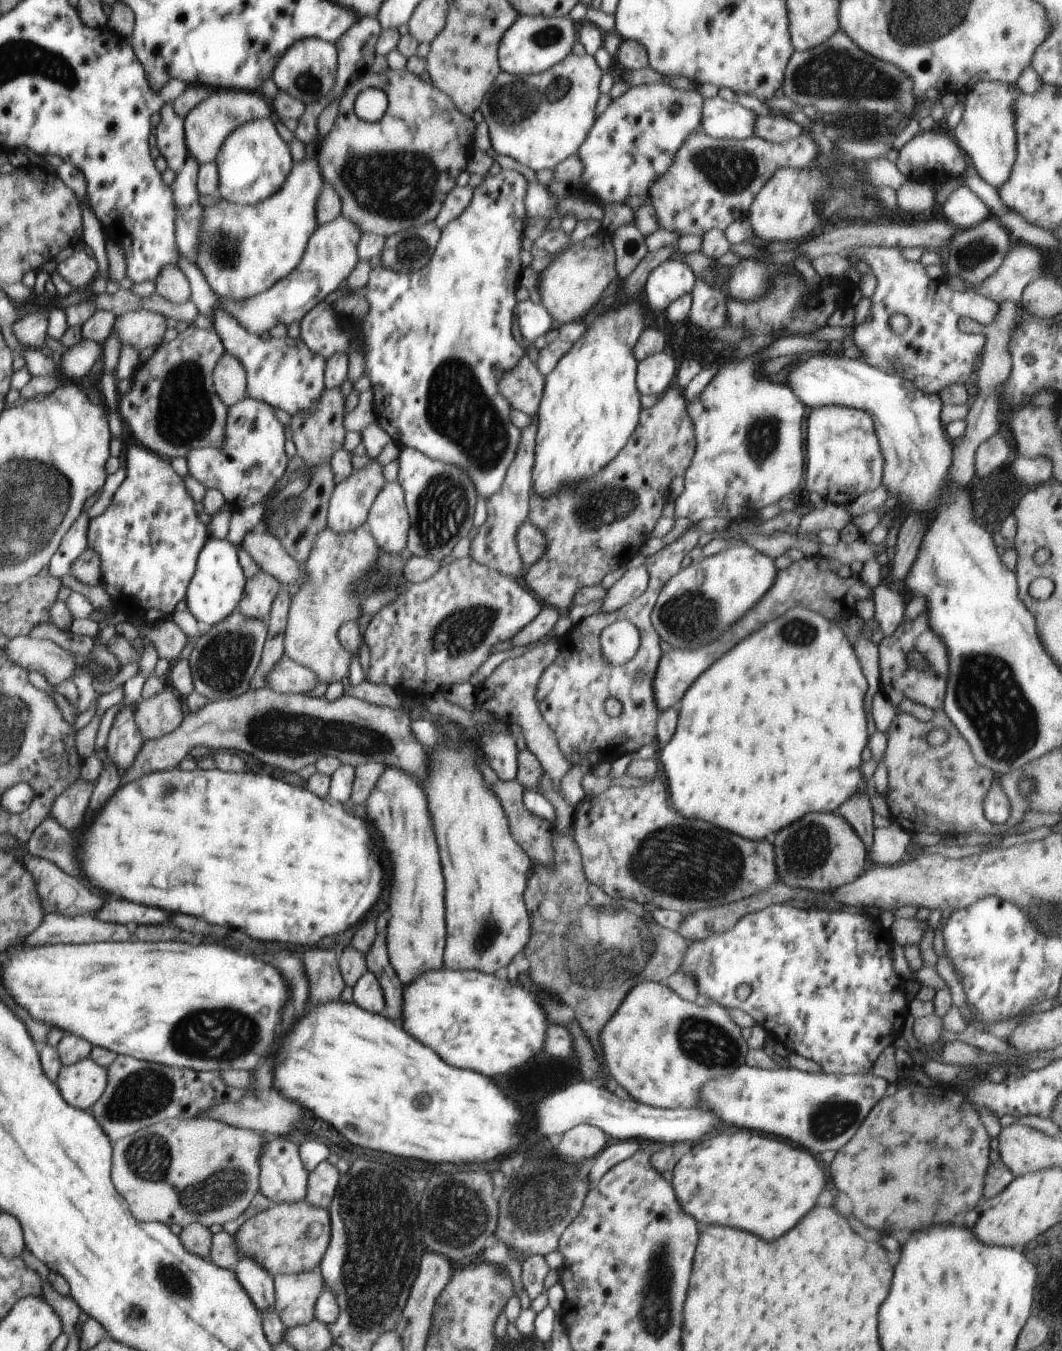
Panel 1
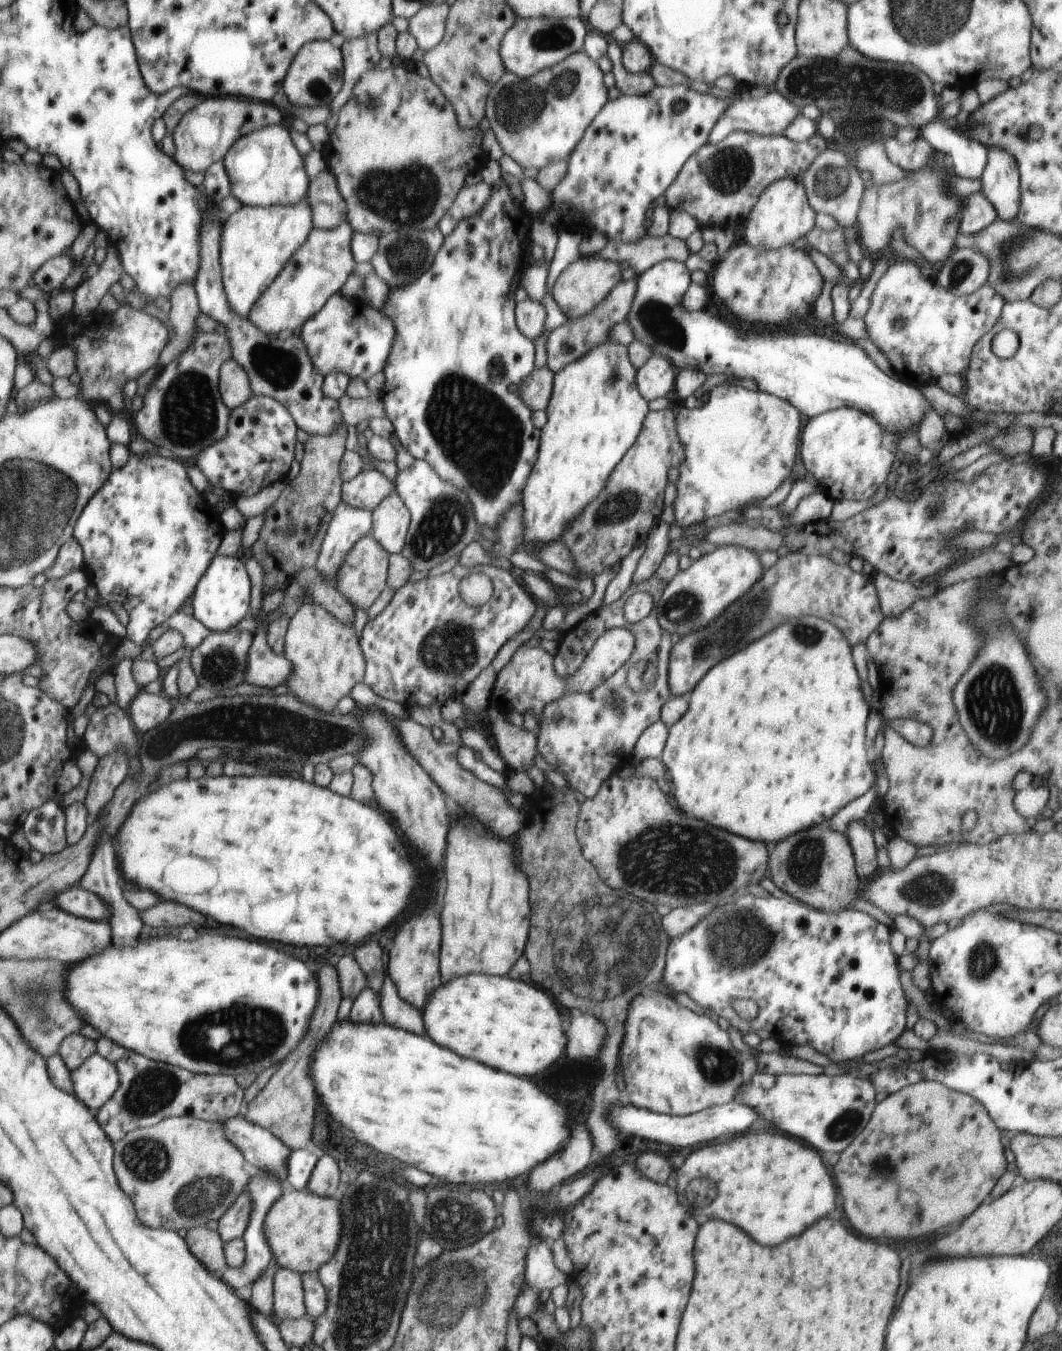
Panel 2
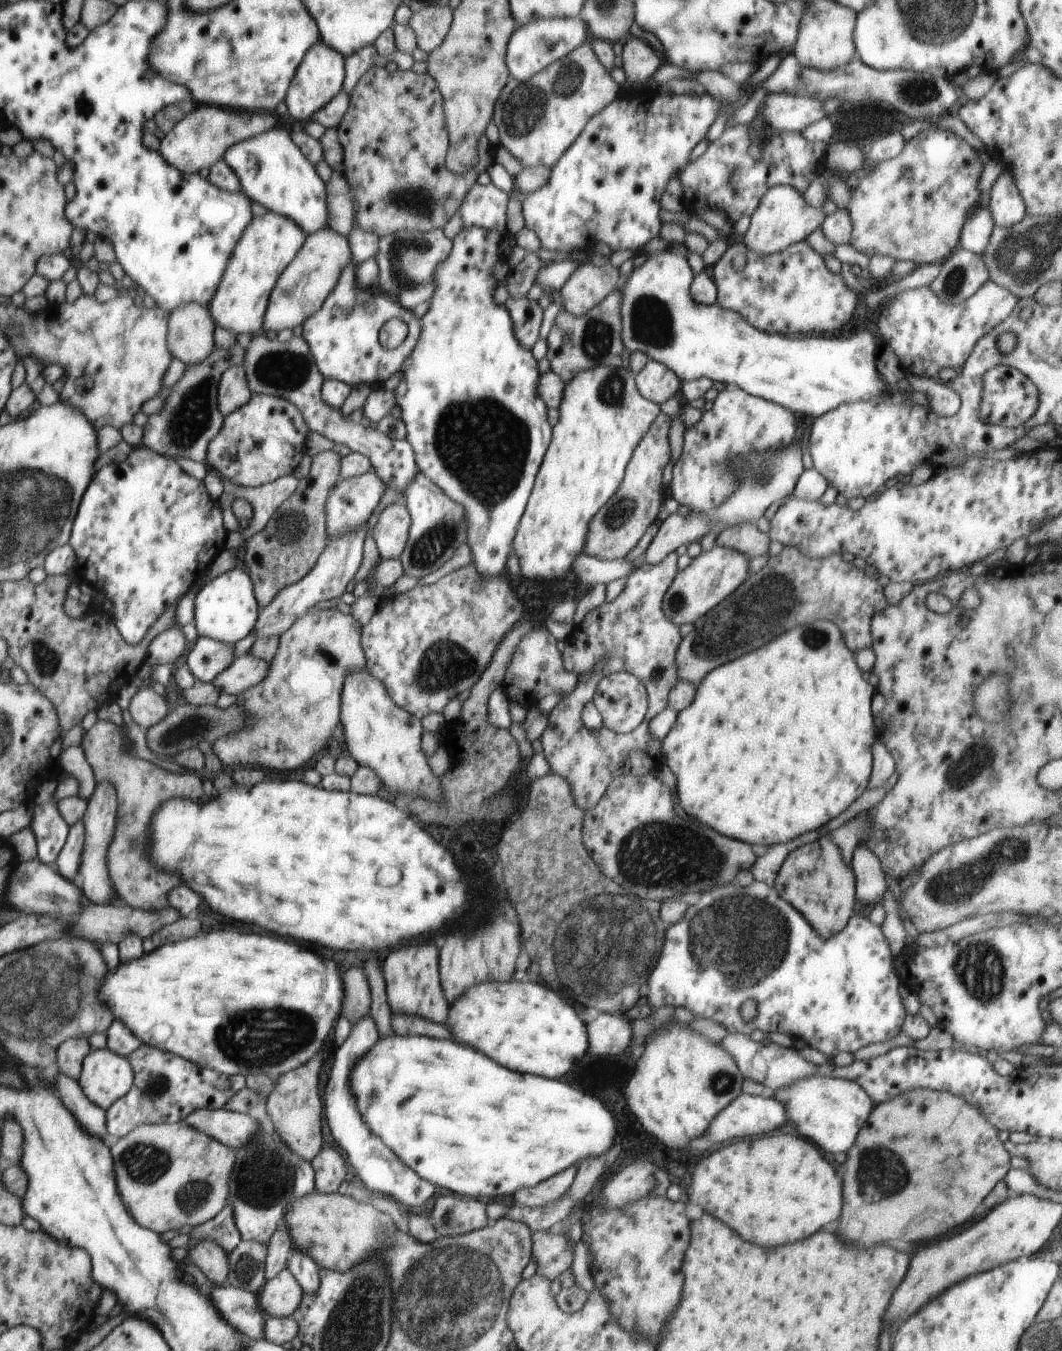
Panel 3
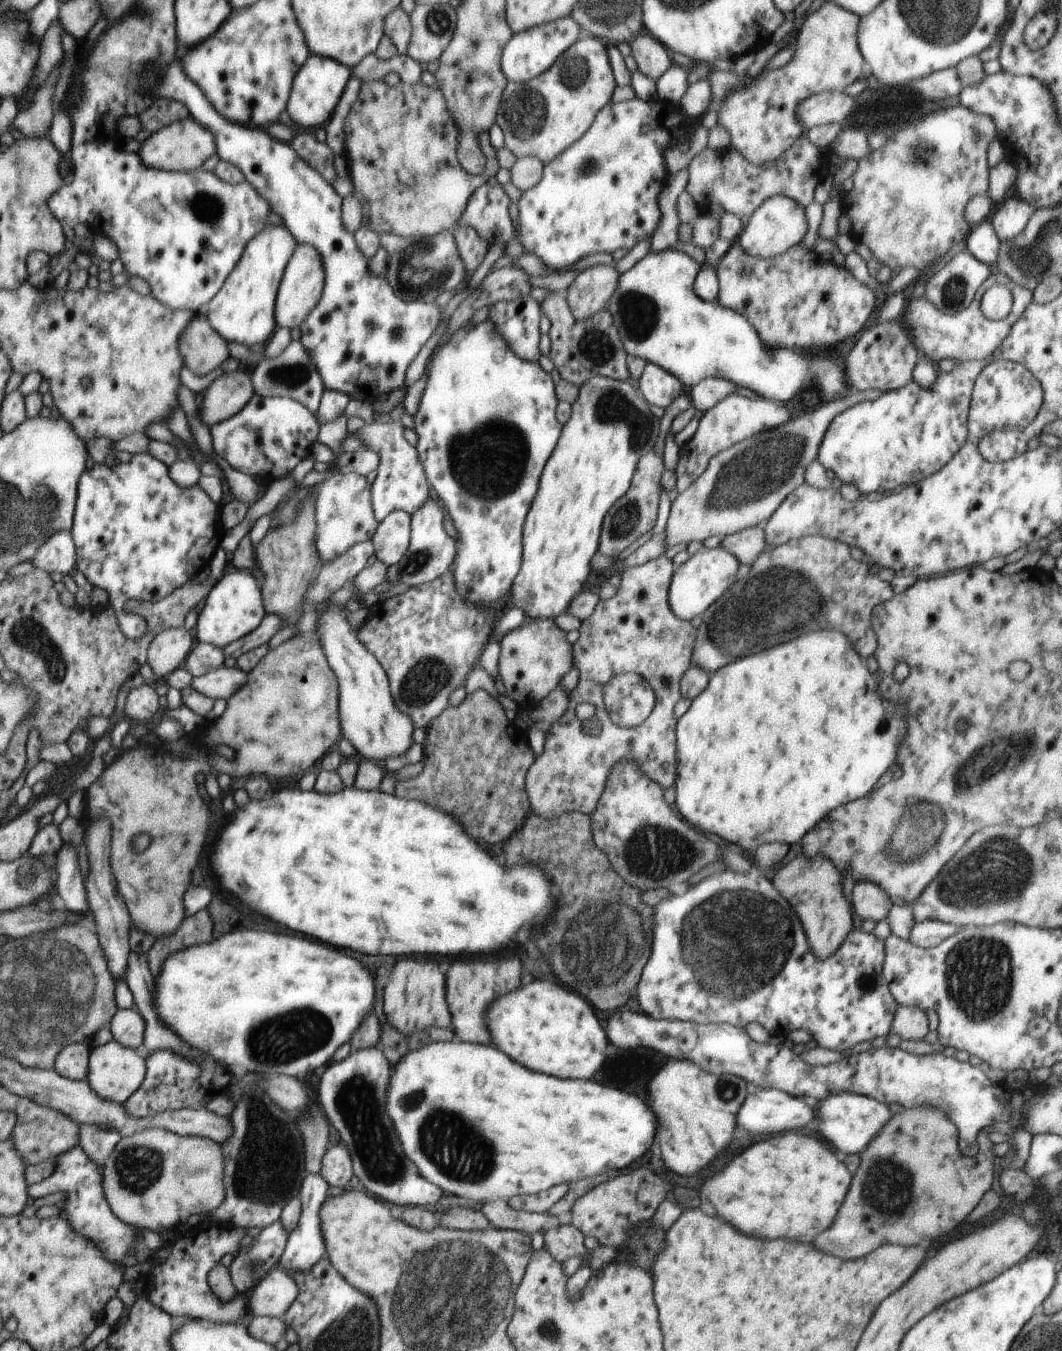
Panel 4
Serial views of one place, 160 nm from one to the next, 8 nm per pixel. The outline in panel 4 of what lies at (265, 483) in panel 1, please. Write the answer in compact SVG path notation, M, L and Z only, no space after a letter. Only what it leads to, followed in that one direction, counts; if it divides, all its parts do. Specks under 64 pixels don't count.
M254 394L247 406L232 418L210 427L214 452L235 470L269 482L292 473L317 442L319 424L304 404L291 397Z

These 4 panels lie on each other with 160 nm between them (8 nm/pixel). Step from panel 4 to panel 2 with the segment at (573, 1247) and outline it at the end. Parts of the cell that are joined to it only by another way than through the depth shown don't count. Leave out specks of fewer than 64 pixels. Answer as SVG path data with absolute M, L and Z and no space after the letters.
M541 1241L527 1250L525 1282L538 1292L552 1290L559 1284L567 1282L567 1275L556 1267L550 1248L548 1242Z

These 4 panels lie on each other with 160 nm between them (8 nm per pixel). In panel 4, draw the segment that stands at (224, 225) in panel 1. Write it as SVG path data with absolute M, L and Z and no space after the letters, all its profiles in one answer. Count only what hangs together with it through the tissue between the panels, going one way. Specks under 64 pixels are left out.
M270 224L246 244L242 258L238 260L220 291L204 309L212 329L227 343L236 342L250 348L255 344L269 342L278 328L274 310L280 282L297 244L294 236L284 225Z

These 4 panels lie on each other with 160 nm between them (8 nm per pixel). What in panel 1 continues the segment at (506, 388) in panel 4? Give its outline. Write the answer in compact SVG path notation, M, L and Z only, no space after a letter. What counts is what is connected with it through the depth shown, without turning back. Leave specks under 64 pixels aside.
M502 169L498 174L487 174L482 180L482 184L474 188L474 196L472 196L472 202L468 204L468 208L441 230L441 238L436 251L432 254L432 258L425 268L402 275L400 272L376 266L372 268L369 283L362 293L366 302L368 302L367 318L362 322L364 336L366 336L366 350L363 350L364 362L362 362L362 367L364 368L364 375L368 376L368 380L372 384L373 410L377 424L400 448L414 448L414 450L422 452L432 460L457 465L472 480L477 496L483 497L486 501L500 490L500 486L506 478L506 472L508 472L510 464L514 462L514 456L518 452L518 442L520 442L520 436L522 436L522 430L516 427L511 420L510 414L514 408L500 394L498 382L500 382L502 374L510 372L520 362L520 358L527 353L526 348L516 341L514 332L512 332L512 324L515 321L514 307L517 306L516 290L520 286L520 276L524 269L521 265L520 252L524 238L523 232L527 224L524 204L526 188L528 188L528 181L516 170Z

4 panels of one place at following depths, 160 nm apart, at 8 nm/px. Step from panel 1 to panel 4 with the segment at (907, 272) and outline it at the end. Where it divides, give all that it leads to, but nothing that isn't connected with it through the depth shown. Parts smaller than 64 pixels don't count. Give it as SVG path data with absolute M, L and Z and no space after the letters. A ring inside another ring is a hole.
M992 270L988 279L980 286L978 292L976 292L976 296L974 296L973 302L970 302L970 306L959 311L958 314L943 314L940 310L936 309L936 306L932 302L928 302L925 297L909 298L901 320L909 328L918 353L922 352L926 358L930 358L936 365L938 365L940 360L948 358L957 363L983 360L984 358L990 357L992 352L1006 340L1006 336L1010 334L1010 328L1014 326L1014 322L1022 316L1032 302L1032 291L1026 287L1022 287L1018 283L1014 283L1012 279L1006 278L1006 274ZM994 284L1004 284L1011 291L1013 297L1010 314L1004 320L1000 321L990 321L986 318L982 314L980 304L984 292Z

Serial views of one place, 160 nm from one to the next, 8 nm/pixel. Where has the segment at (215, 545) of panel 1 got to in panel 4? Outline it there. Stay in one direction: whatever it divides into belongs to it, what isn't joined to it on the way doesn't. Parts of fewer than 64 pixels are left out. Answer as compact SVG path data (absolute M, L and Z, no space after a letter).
M246 570L226 572L206 596L206 604L198 615L196 638L200 643L207 643L224 649L228 644L238 641L253 632L266 616L261 587L254 576Z

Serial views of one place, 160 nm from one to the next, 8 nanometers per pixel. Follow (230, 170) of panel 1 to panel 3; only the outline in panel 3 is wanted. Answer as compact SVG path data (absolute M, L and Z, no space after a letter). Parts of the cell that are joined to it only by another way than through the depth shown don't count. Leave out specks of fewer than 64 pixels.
M274 127L262 134L233 144L222 158L236 173L242 192L268 211L274 211L294 221L308 236L327 226L328 209L325 183L313 163L294 144L291 134Z

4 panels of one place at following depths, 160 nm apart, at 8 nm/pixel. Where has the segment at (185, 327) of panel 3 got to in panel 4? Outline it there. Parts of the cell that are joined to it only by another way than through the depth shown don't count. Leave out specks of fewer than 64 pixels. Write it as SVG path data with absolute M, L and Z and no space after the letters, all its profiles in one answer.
M204 311L190 320L180 337L180 354L185 366L196 376L208 375L231 356L228 343L212 329Z

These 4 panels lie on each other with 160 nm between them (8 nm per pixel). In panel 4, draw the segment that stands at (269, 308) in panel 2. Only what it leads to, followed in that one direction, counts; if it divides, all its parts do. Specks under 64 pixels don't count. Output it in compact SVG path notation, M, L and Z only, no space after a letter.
M298 243L296 251L292 254L286 266L280 288L276 296L276 308L274 318L278 327L293 329L300 327L304 318L318 305L324 289L324 266L320 254L314 246L306 243Z

